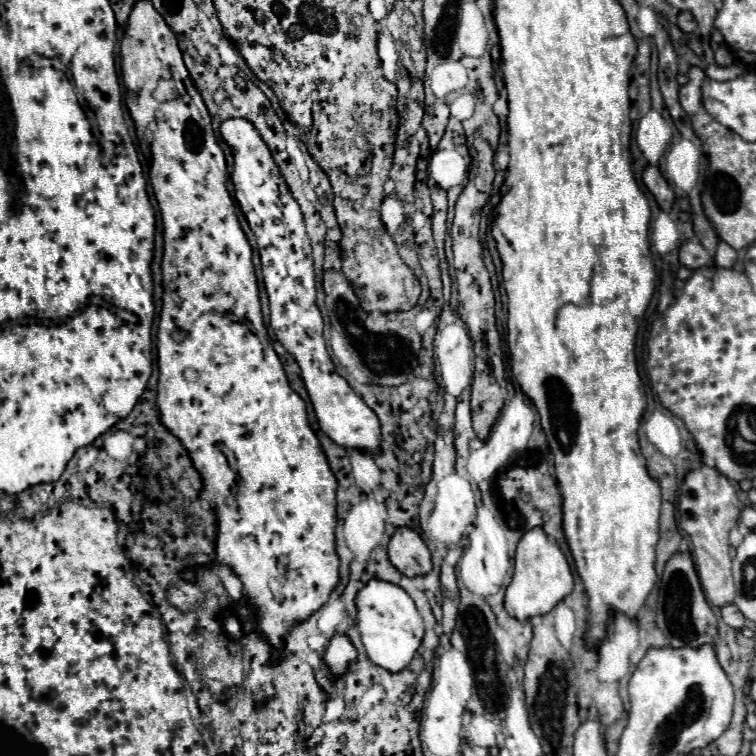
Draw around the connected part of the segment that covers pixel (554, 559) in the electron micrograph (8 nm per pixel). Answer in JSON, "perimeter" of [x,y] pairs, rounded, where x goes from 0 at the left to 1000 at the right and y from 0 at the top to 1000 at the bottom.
{"perimeter":[[[706,697],[704,702],[698,702],[688,713],[683,726],[683,753],[667,792],[669,808],[688,821],[701,819],[706,813],[722,813],[735,803],[735,798],[741,798],[749,787],[757,784],[757,776],[759,776],[759,769],[757,769],[754,747],[746,731],[741,729],[741,724],[735,721],[735,716],[728,713],[717,702],[717,697]]]}

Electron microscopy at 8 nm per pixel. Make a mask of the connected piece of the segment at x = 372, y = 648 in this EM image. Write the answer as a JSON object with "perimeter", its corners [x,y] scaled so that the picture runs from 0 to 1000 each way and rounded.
{"perimeter":[[[492,766],[471,790],[474,803],[474,835],[489,874],[516,890],[526,890],[540,882],[561,843],[561,824],[550,800],[540,784],[519,771]]]}

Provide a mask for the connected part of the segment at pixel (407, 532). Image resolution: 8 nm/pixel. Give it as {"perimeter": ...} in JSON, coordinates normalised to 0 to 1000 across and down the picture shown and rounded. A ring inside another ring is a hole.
{"perimeter":[[[529,697],[521,702],[513,718],[513,737],[519,747],[537,763],[563,761],[571,755],[569,729],[563,718],[550,702],[540,697]]]}

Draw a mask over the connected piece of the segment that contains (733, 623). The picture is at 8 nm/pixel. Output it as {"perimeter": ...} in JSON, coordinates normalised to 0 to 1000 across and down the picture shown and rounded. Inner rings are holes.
{"perimeter":[[[958,800],[952,808],[955,808],[955,819],[960,827],[966,827],[971,832],[984,829],[984,813],[979,813],[979,806],[974,800]]]}

